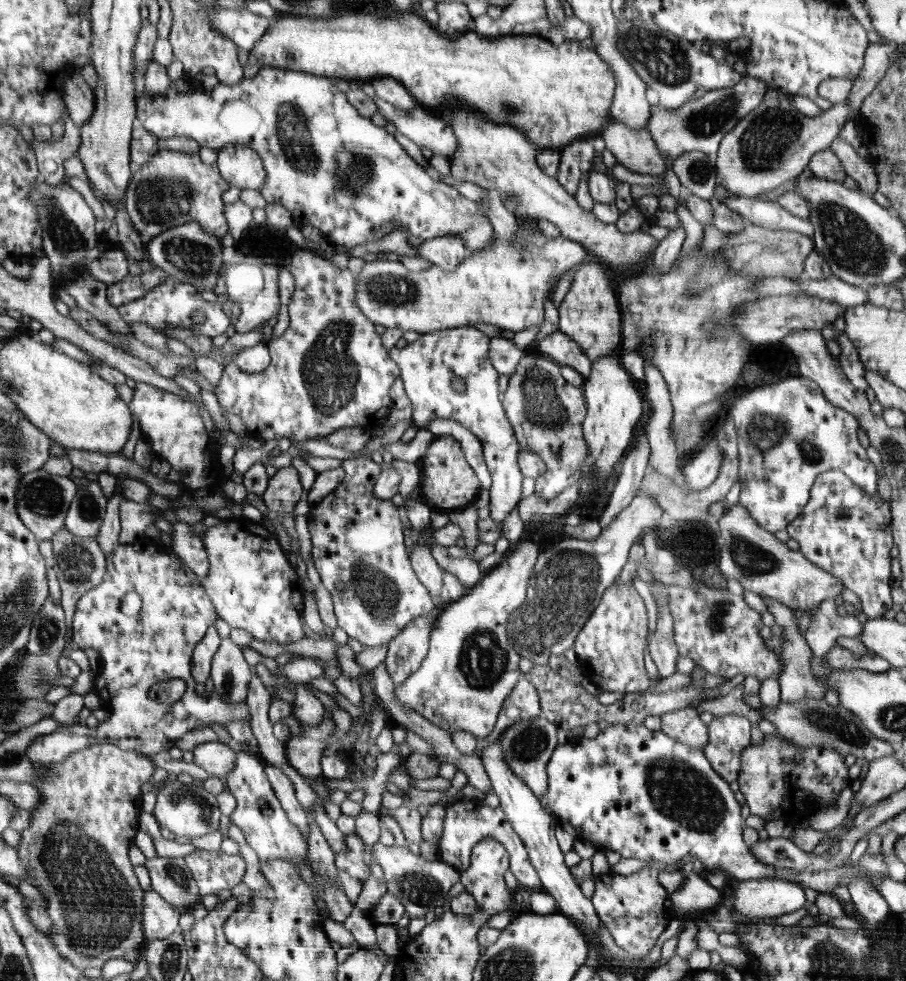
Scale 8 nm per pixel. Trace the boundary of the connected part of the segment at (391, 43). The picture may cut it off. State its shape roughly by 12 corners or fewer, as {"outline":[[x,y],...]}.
{"outline":[[416,9],[279,15],[266,68],[390,76],[542,150],[612,119],[588,37],[448,37]]}

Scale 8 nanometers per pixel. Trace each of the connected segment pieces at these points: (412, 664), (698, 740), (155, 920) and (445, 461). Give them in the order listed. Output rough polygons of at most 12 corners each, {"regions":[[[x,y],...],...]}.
{"regions":[[[449,605],[407,625],[388,646],[386,668],[396,689],[421,668],[433,624]],[[693,707],[662,713],[661,731],[706,748],[709,726]],[[152,886],[142,923],[149,942],[178,932],[180,911]],[[444,434],[421,458],[422,498],[450,513],[481,481],[461,442]]]}

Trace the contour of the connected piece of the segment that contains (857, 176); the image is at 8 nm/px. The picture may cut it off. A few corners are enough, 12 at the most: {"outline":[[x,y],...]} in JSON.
{"outline":[[835,139],[829,150],[842,161],[846,176],[863,193],[879,190],[874,166],[846,140]]}

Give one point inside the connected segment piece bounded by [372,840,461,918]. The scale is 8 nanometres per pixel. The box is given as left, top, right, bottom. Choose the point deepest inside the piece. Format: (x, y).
(420, 885)

